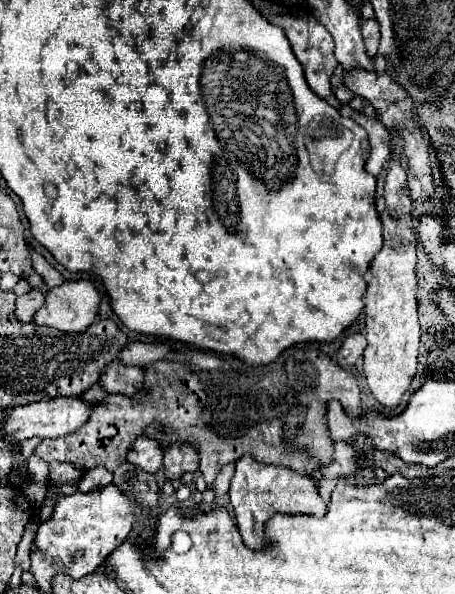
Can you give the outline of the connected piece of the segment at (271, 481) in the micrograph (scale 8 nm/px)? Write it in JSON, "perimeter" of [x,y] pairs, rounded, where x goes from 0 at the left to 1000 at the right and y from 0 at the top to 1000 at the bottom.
{"perimeter":[[[536,764],[519,778],[514,801],[505,808],[505,848],[514,859],[514,879],[519,889],[554,926],[580,926],[589,919],[585,906],[585,879],[607,865],[686,865],[686,869],[712,869],[716,865],[716,845],[708,842],[699,828],[699,815],[686,801],[651,798],[633,788],[607,788],[563,778],[549,764]]]}

